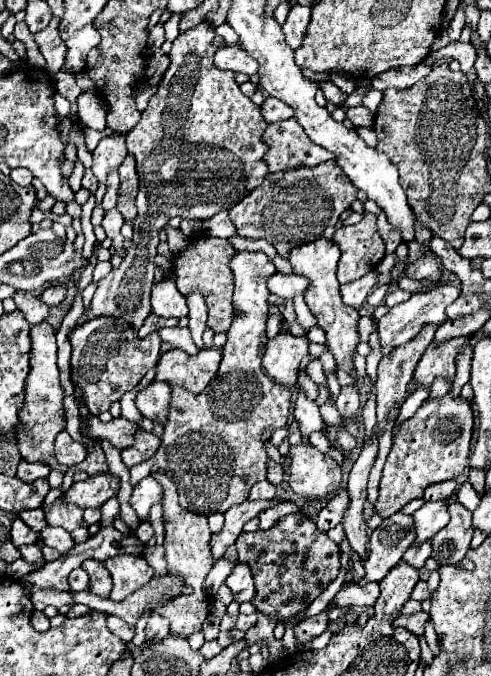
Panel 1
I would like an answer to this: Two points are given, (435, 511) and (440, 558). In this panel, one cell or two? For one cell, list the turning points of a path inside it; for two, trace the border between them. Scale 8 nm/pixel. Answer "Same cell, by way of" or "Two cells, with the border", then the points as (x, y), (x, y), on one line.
Two cells, with the border (430, 541), (430, 539), (435, 534), (437, 534), (439, 530), (442, 530), (449, 523), (450, 516), (447, 510), (449, 501)

